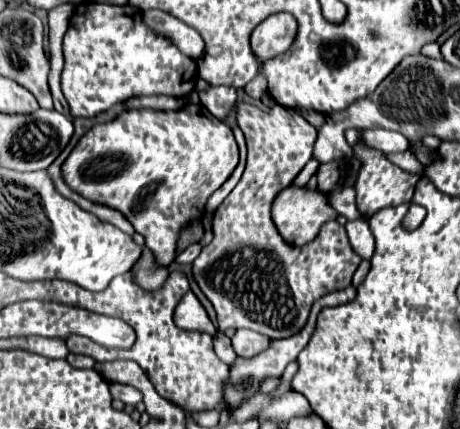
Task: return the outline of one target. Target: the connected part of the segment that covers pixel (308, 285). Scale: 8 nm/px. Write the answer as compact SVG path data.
M238 104L238 126L242 128L248 144L246 170L236 188L226 196L226 200L214 214L214 240L208 246L204 246L200 256L196 258L194 278L206 294L206 298L216 308L220 332L228 328L248 328L272 340L288 338L300 332L300 328L304 328L310 308L320 296L344 290L352 284L352 276L362 258L352 250L344 226L336 220L326 222L318 238L308 246L288 246L272 222L270 210L276 196L282 192L282 188L288 188L294 182L298 172L312 158L316 128L308 120L304 120L300 112L288 110L278 104L270 110L260 110L252 104Z

